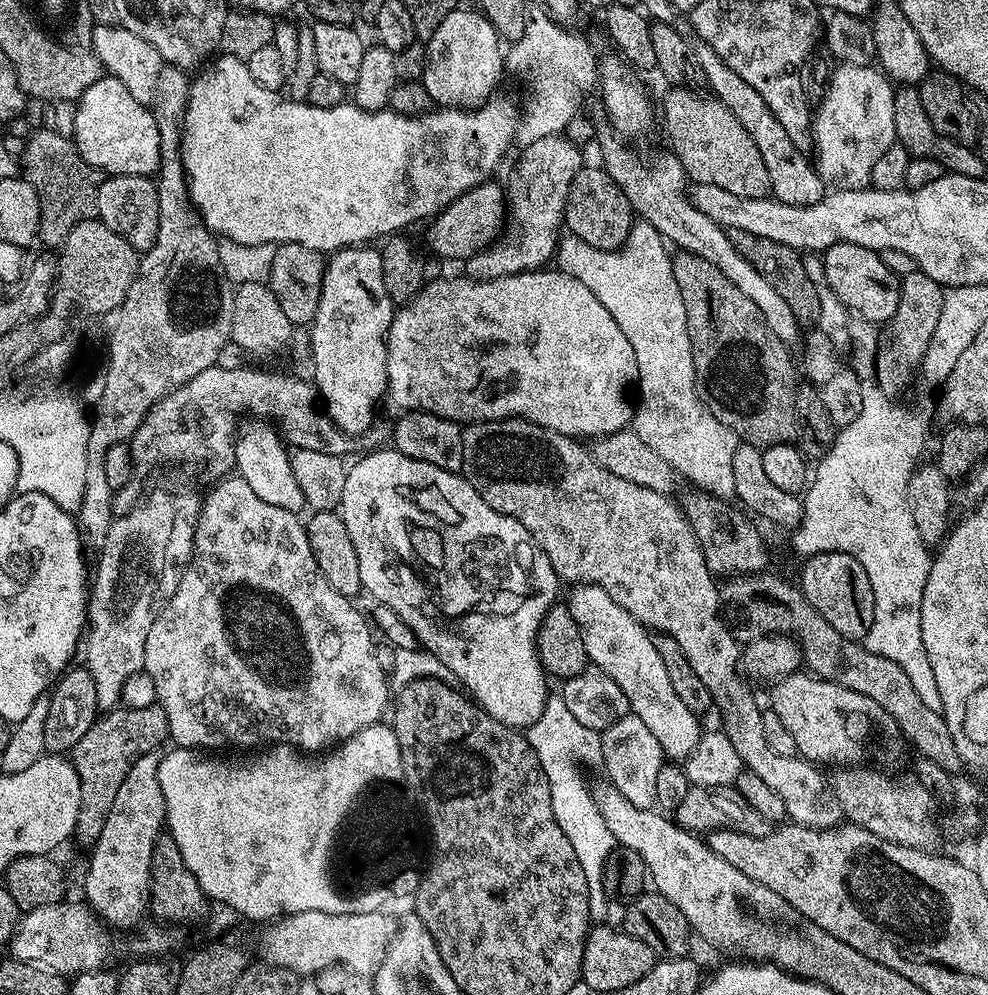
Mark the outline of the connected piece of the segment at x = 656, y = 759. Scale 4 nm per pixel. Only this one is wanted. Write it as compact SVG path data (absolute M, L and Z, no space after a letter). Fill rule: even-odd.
M631 714L623 716L614 726L605 728L601 735L602 768L608 771L607 779L613 788L617 788L634 806L652 808L656 804L658 772L666 757L662 746L658 746L658 738L650 734L642 722L642 718Z

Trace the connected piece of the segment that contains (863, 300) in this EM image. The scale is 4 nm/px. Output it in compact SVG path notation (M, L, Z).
M838 244L822 252L824 280L848 308L849 313L861 316L872 324L887 325L898 310L901 277L894 275L882 262L880 252L865 246Z

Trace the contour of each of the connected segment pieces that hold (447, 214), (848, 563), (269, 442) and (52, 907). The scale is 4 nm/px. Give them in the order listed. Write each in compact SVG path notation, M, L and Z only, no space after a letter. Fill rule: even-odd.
M485 182L474 186L466 194L462 194L454 202L450 202L436 213L432 229L428 232L428 240L432 248L444 260L467 261L476 252L483 252L489 244L500 235L500 227L506 220L506 192L503 187Z
M819 552L803 561L804 569L800 572L798 587L804 596L842 634L847 640L863 641L865 634L874 622L874 590L866 570L858 558L841 552Z
M252 422L245 432L243 429L237 435L235 471L246 482L246 486L250 486L250 490L254 490L258 498L270 502L270 506L282 506L282 510L303 513L306 503L302 488L291 469L289 449L282 443L281 433L270 427L272 426L266 422Z
M87 903L47 904L29 908L20 917L16 933L10 941L11 955L18 960L37 964L50 972L75 974L77 972L98 972L105 967L112 940L107 936L105 925L99 915Z

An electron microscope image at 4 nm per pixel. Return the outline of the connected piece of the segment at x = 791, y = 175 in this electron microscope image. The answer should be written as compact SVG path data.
M693 43L692 53L704 72L707 91L722 101L730 110L730 114L734 114L734 118L742 122L742 127L750 134L750 138L754 138L754 146L758 146L758 154L762 154L762 162L766 162L766 174L770 174L771 195L796 207L810 206L823 199L826 195L826 185L820 179L819 171L814 167L813 161L811 164L804 157L805 149L797 146L790 134L786 134L782 122L778 122L778 118L770 114L766 98L762 98L762 94L758 94L758 90L749 86L740 75L734 74L734 70L730 70L730 66L726 66L724 59L714 54L708 44Z

